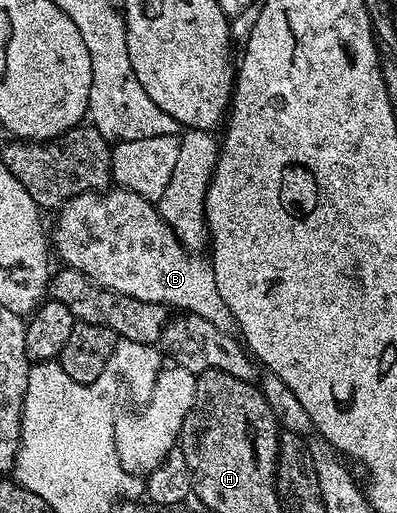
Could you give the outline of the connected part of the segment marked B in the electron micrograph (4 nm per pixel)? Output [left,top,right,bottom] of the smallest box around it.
[51,187,238,334]

